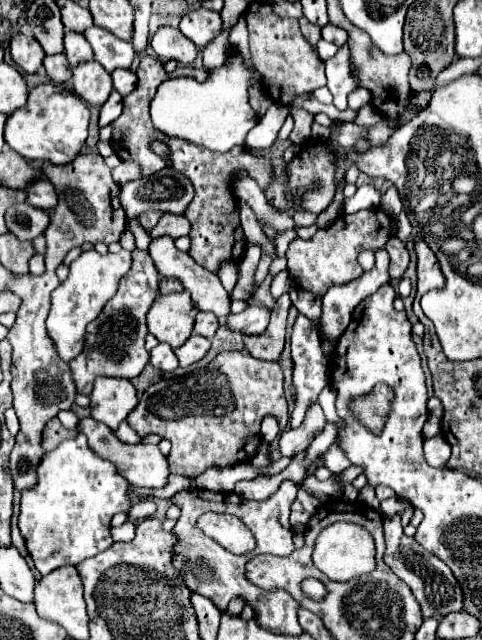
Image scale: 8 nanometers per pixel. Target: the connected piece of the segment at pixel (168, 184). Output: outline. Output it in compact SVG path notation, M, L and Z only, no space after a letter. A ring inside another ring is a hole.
M161 169L121 187L121 205L127 217L139 217L153 209L183 215L193 197L193 183L175 169Z

